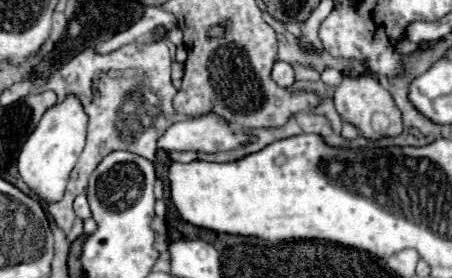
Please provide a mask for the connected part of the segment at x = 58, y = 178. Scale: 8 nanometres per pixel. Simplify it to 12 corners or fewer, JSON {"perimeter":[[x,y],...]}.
{"perimeter":[[70,95],[24,143],[18,171],[46,203],[60,201],[86,139]]}

